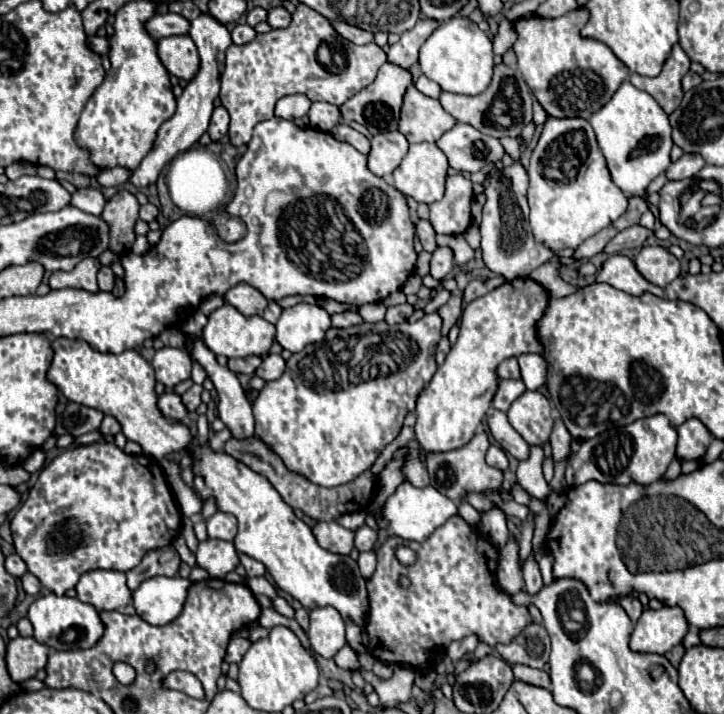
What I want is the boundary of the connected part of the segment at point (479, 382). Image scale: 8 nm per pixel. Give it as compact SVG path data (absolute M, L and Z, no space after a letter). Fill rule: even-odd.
M521 277L503 283L463 309L457 343L417 399L415 435L423 453L457 449L471 441L497 393L497 367L509 357L545 351L537 339L537 323L545 315L547 305L547 289L529 277Z

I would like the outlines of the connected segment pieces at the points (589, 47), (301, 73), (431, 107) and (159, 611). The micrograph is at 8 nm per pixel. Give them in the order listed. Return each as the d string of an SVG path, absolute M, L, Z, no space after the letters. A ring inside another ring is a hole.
M577 7L557 19L545 19L539 15L533 17L521 17L513 23L513 29L517 33L517 41L513 43L513 53L517 55L517 69L523 73L525 83L529 85L535 99L541 103L541 107L547 111L549 117L565 119L565 117L581 117L589 119L593 113L597 113L619 89L619 85L627 79L629 69L625 63L621 63L605 43L597 43L597 39L585 39L581 37L581 27L589 21L589 11L585 7Z
M297 5L293 21L287 29L273 29L265 35L257 35L247 45L231 45L225 59L225 71L221 73L219 99L231 115L229 141L235 147L247 145L253 127L265 119L273 119L275 103L293 93L303 93L311 101L327 101L341 105L355 93L363 91L377 77L379 67L387 61L381 47L375 43L355 45L341 39L331 23L317 11ZM325 43L331 57L337 57L337 73L331 73L317 59L319 45Z
M409 87L405 93L399 131L407 137L409 143L429 141L435 143L449 127L455 127L453 119L437 99L425 97L415 87Z
M151 577L139 585L133 593L133 605L137 615L149 625L167 625L183 611L189 579L183 577Z

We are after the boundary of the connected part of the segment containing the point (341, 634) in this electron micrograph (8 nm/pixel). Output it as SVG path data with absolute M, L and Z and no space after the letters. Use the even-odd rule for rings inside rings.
M317 607L309 611L309 641L315 653L331 659L345 643L345 623L335 607Z

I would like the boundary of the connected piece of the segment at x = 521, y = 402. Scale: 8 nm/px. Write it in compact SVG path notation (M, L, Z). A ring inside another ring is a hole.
M525 391L507 411L511 427L529 443L543 447L553 431L551 401L539 391Z

